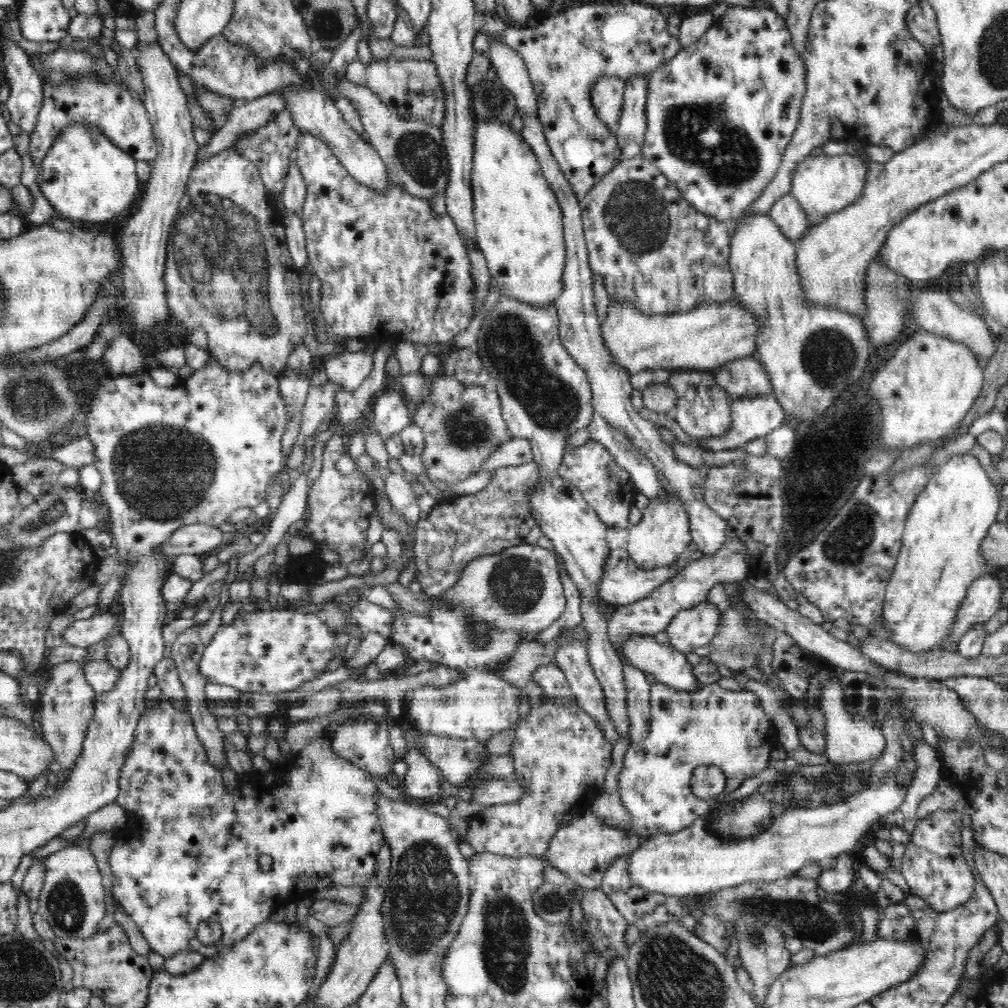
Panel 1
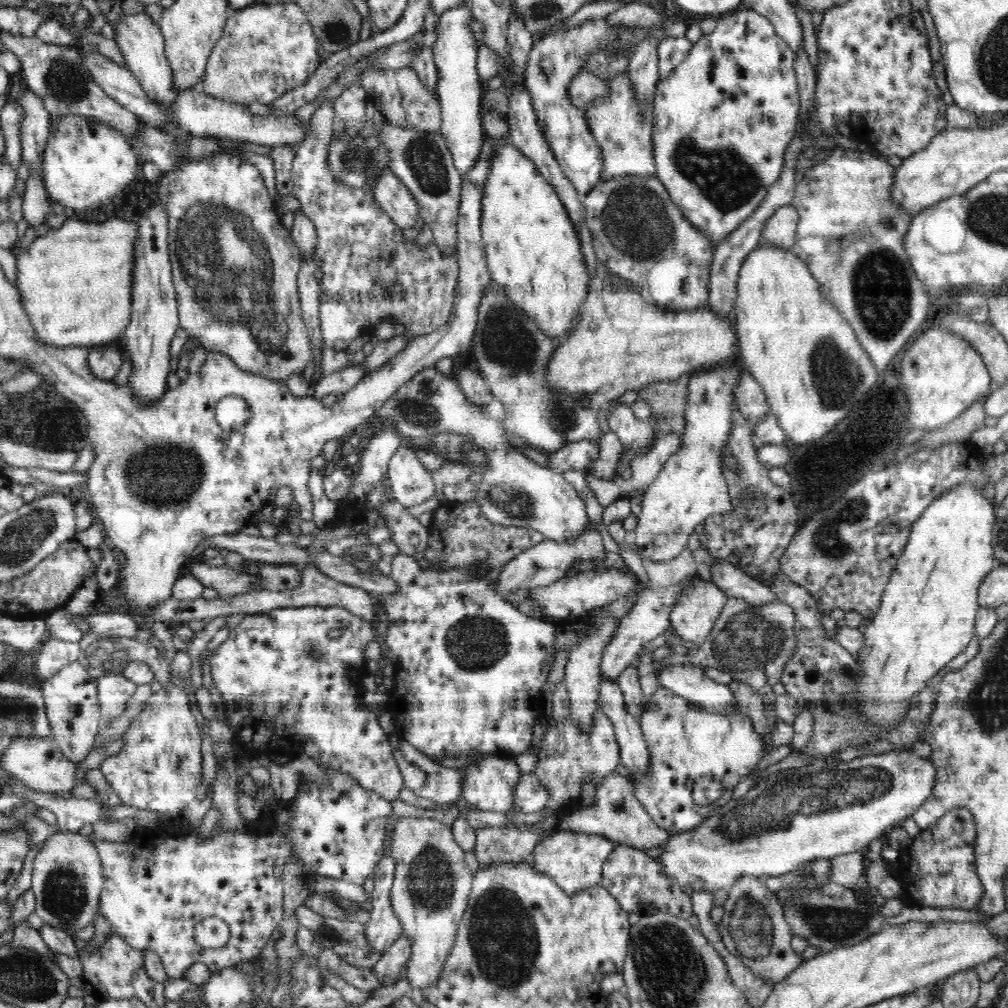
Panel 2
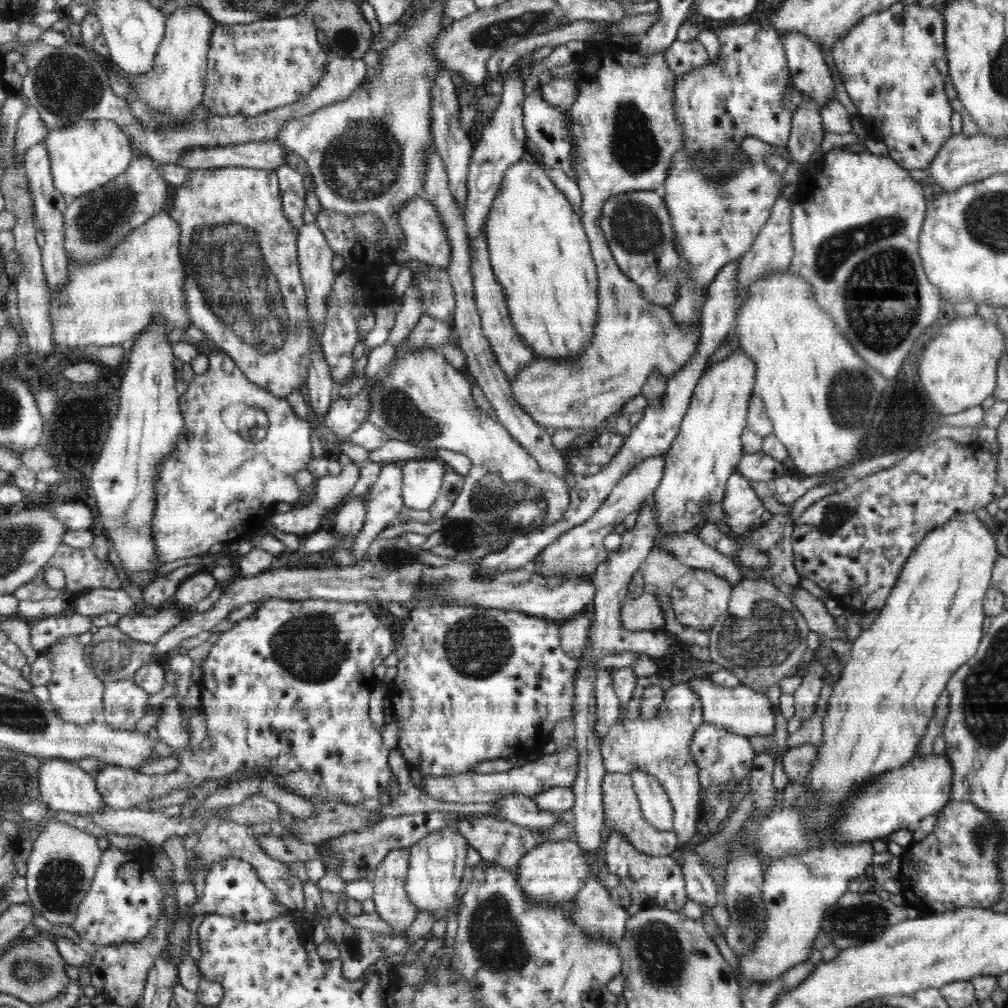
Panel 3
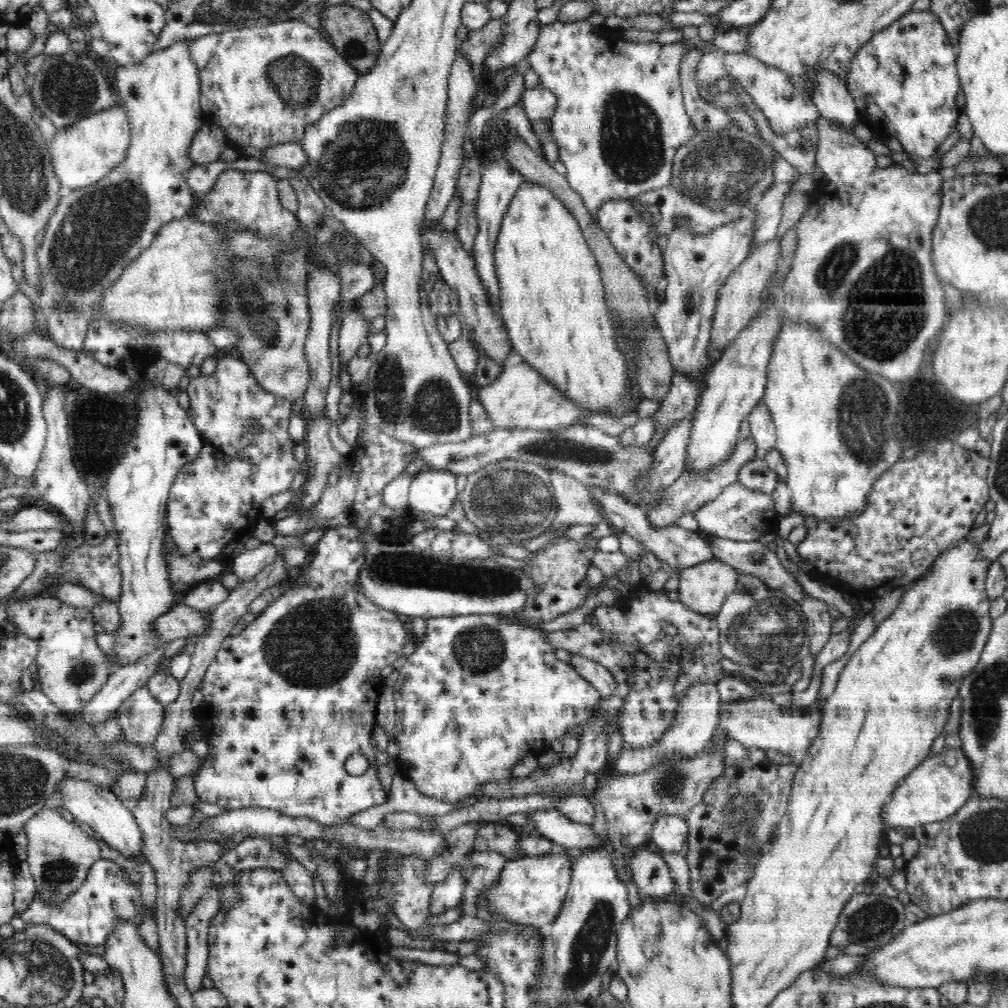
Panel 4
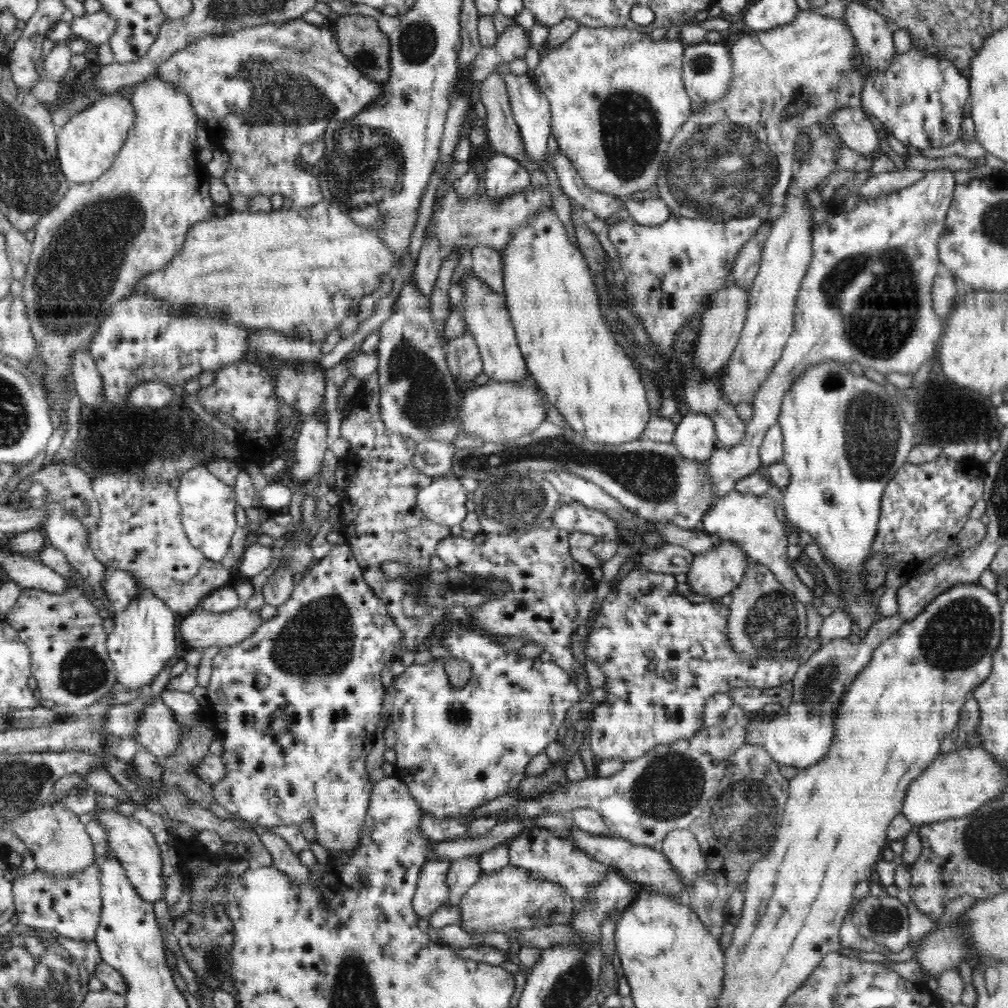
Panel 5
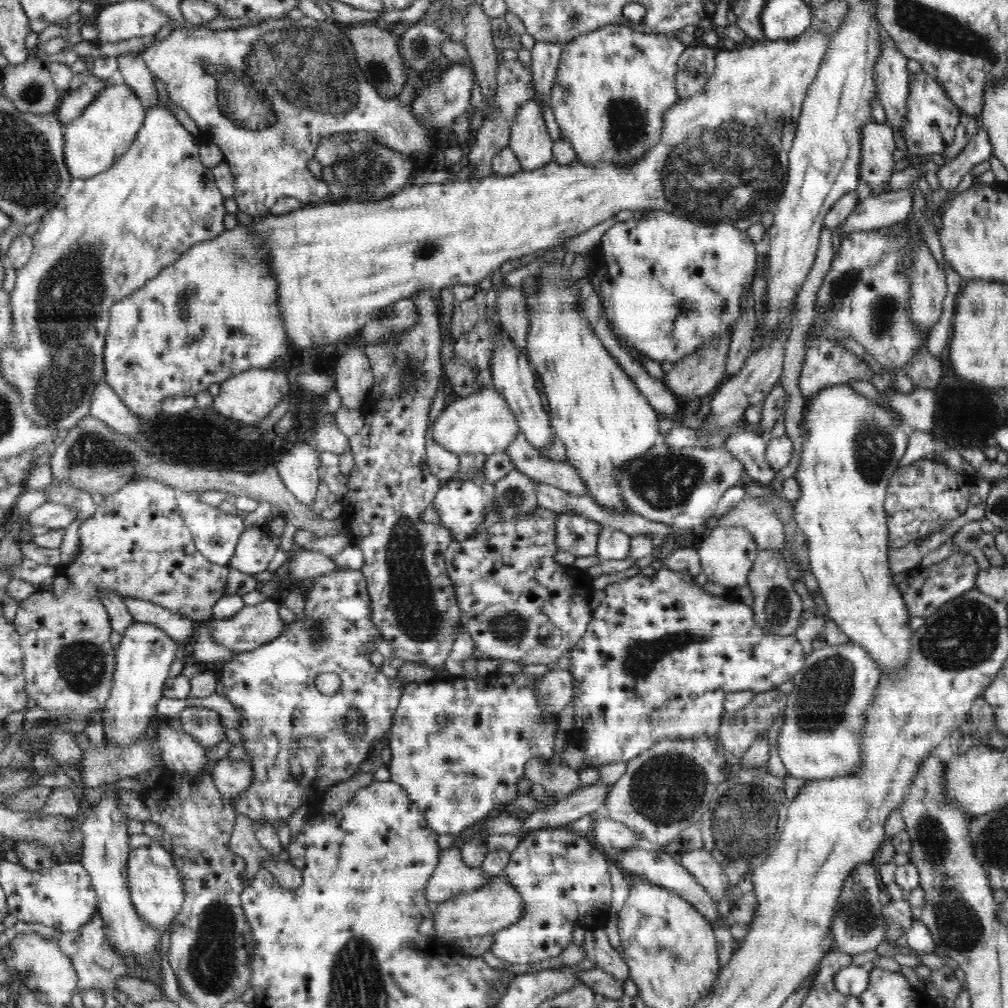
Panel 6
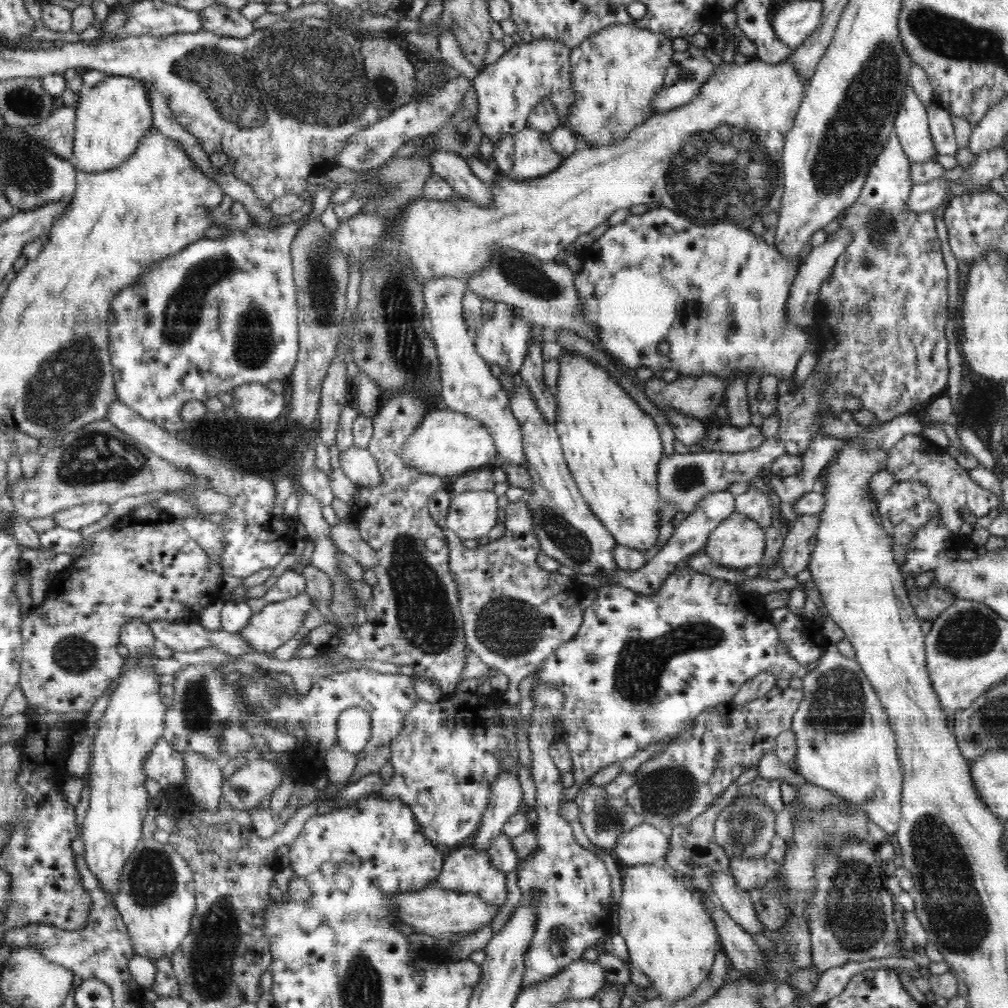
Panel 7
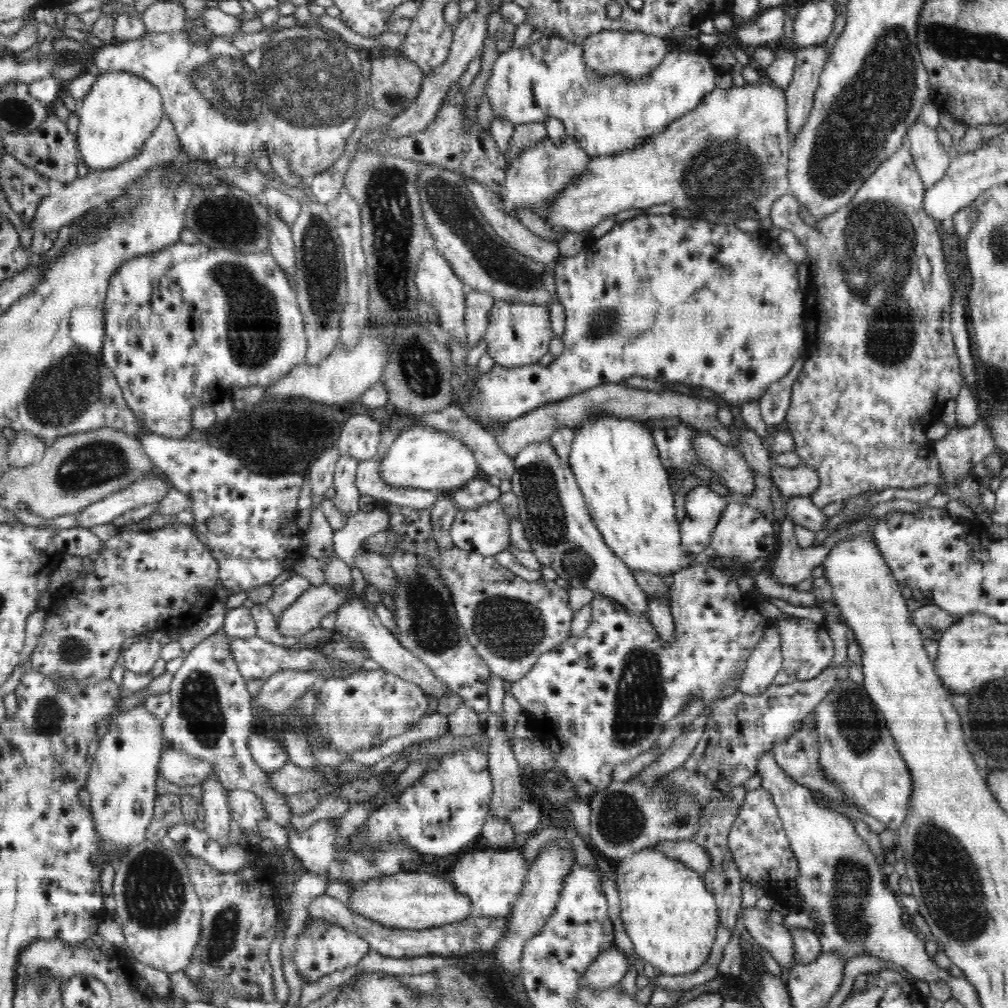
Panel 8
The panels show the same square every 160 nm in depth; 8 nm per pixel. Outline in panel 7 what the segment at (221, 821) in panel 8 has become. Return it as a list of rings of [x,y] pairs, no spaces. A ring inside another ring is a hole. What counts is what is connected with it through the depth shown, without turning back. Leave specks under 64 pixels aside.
[[[190,750],[179,751],[179,755],[185,772],[184,786],[191,796],[210,813],[220,810],[225,805],[221,789],[225,778],[216,761]]]

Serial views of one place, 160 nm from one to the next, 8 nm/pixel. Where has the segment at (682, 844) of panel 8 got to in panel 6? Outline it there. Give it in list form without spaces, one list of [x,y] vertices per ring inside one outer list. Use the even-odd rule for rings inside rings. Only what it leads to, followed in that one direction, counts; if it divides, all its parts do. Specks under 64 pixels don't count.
[[[603,810],[594,811],[593,830],[589,839],[598,847],[600,852],[606,852],[612,858],[612,852],[638,847],[639,834],[628,825],[616,822],[604,815]]]

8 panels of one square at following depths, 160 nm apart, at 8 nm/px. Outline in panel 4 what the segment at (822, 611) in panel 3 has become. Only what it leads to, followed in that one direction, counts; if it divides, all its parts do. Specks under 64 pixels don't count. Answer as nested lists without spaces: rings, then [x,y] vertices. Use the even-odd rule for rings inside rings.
[[[715,537],[712,538],[710,547],[712,548],[712,553],[714,553],[715,558],[735,568],[740,575],[751,574],[752,576],[757,576],[770,588],[781,590],[784,594],[792,598],[792,600],[796,601],[798,604],[802,604],[805,594],[804,589],[802,589],[796,577],[784,568],[782,562],[776,557],[775,550],[771,545],[764,546],[764,544],[760,542],[738,542],[736,540]]]

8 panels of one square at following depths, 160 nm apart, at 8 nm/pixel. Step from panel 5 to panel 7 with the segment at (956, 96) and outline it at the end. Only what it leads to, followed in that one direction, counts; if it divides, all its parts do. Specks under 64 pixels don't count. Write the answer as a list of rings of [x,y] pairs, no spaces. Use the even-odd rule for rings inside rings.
[[[934,102],[934,105],[927,108],[927,119],[937,154],[959,156],[960,149],[955,139],[952,115]]]

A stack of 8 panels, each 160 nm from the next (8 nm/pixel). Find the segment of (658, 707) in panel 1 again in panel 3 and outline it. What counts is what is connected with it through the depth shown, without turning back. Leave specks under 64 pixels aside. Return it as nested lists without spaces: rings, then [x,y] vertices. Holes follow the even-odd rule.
[[[706,722],[695,728],[689,751],[699,770],[700,797],[714,784],[726,786],[730,780],[744,779],[752,770],[755,757],[754,747],[750,744],[748,737]]]

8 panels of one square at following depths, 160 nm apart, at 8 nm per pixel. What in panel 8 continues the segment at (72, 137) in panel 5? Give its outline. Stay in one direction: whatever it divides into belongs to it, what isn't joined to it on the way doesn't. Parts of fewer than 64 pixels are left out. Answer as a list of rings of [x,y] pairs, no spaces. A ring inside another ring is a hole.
[[[129,71],[101,73],[77,106],[77,151],[91,170],[106,170],[134,158],[163,118],[160,91]]]

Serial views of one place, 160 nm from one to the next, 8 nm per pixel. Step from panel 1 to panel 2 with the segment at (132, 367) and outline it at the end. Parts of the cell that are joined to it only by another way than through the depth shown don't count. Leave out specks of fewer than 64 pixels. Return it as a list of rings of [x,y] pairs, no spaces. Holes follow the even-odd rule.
[[[112,343],[91,348],[88,354],[88,365],[96,377],[112,381],[125,359],[125,352],[121,344]]]

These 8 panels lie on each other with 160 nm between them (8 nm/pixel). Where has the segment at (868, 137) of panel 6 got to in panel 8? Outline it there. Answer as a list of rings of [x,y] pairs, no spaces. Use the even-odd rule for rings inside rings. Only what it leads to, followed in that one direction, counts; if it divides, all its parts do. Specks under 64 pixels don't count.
[[[904,142],[902,146],[890,155],[880,166],[864,181],[857,194],[848,204],[836,212],[824,218],[820,218],[817,227],[813,228],[804,223],[797,210],[794,198],[787,194],[782,196],[772,205],[769,214],[773,226],[779,226],[782,230],[790,230],[798,241],[808,249],[808,257],[815,260],[817,267],[809,285],[803,290],[805,324],[806,324],[806,347],[805,359],[802,366],[798,366],[797,379],[792,387],[790,408],[786,414],[787,432],[794,440],[794,452],[804,461],[804,465],[814,468],[818,472],[820,485],[811,494],[812,503],[821,508],[831,502],[844,502],[850,497],[866,494],[870,491],[880,492],[886,488],[914,488],[925,484],[937,484],[939,492],[948,494],[952,500],[958,500],[961,504],[970,505],[978,523],[988,525],[991,520],[990,511],[982,507],[982,495],[980,495],[981,482],[973,475],[966,476],[966,480],[947,483],[941,472],[940,462],[933,448],[934,442],[927,440],[926,429],[931,425],[942,421],[943,410],[946,403],[958,397],[962,386],[962,371],[960,370],[958,356],[952,334],[950,332],[950,310],[952,306],[952,290],[950,288],[942,238],[938,230],[938,222],[933,219],[921,206],[924,200],[925,186],[914,164],[914,158],[910,152],[910,143]]]

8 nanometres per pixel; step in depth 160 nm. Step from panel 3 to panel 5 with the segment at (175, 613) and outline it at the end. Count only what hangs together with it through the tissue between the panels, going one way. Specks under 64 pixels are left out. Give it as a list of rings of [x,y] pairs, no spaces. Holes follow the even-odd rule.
[[[243,605],[225,613],[196,608],[182,619],[178,632],[189,648],[203,650],[210,646],[234,646],[266,622],[260,619],[258,611],[250,611]]]

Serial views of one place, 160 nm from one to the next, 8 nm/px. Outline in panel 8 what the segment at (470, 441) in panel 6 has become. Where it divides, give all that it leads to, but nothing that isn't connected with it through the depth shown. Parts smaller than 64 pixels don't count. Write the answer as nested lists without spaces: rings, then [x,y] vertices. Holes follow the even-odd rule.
[[[430,426],[404,430],[380,462],[379,474],[387,484],[400,488],[422,488],[452,493],[481,476],[476,456],[460,440]]]

